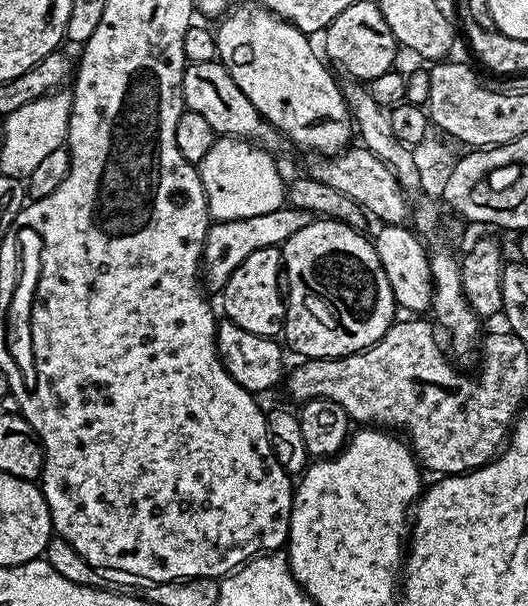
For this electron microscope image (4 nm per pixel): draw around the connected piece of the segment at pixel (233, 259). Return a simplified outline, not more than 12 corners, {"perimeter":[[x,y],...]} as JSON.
{"perimeter":[[282,207],[209,226],[203,281],[224,289],[251,255],[281,247],[314,214]]}

